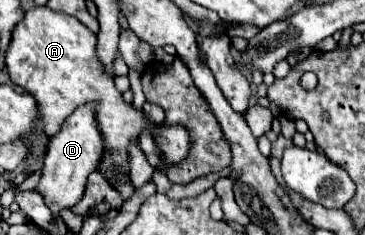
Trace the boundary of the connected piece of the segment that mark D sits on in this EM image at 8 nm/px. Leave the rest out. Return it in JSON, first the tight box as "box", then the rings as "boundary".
{"box":[36,103,104,215],"boundary":[[[86,103],[86,105],[78,107],[62,123],[58,135],[50,137],[50,141],[48,141],[48,153],[44,159],[44,173],[42,173],[42,179],[36,187],[36,191],[44,197],[46,205],[54,211],[54,215],[58,215],[60,209],[72,207],[78,203],[78,199],[82,199],[88,175],[96,169],[100,159],[104,157],[104,139],[100,135],[94,105],[96,103]]]}

